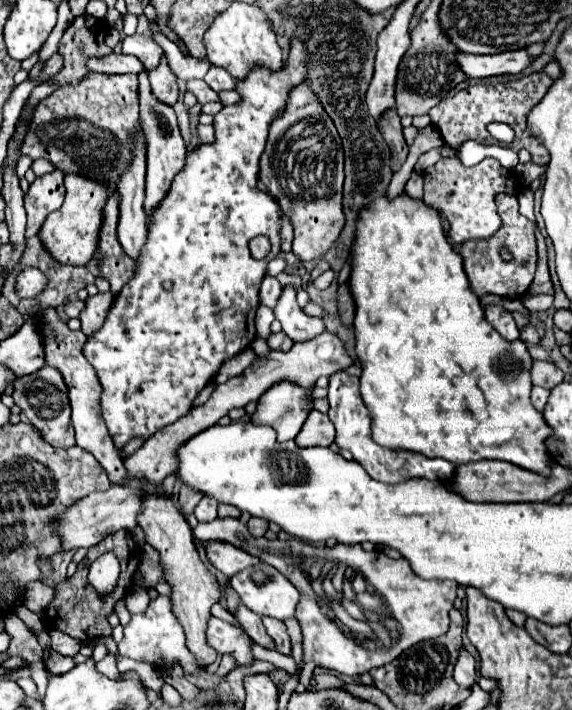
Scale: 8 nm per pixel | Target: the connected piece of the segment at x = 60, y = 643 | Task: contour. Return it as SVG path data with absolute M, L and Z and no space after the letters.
M51 630L49 636L51 636L51 640L53 640L51 648L53 648L55 652L63 654L63 656L75 656L75 654L79 652L79 648L81 648L81 642L77 642L77 640L71 638L69 634L61 634L59 630Z

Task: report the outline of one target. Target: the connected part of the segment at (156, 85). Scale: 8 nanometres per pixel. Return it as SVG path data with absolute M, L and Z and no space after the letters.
M165 54L161 56L161 66L157 66L157 70L149 70L149 80L151 80L151 90L153 94L165 102L165 104L175 104L179 94L177 94L177 78L173 74L173 70L167 64Z

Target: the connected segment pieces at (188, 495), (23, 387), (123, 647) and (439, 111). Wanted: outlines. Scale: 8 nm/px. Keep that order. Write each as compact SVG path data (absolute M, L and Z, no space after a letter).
M181 486L181 492L179 492L179 510L183 512L183 516L193 514L193 508L199 504L201 498L203 496L197 490L193 490L189 486Z
M43 366L41 370L29 376L17 378L13 382L13 400L49 444L59 446L59 448L69 448L75 444L75 432L69 420L71 408L69 408L69 398L67 398L67 386L55 368Z
M159 596L151 600L149 608L143 614L133 614L129 624L125 626L125 636L117 648L119 648L119 658L125 656L125 658L141 660L157 670L167 668L171 664L179 664L185 672L203 670L203 666L197 666L197 658L193 658L191 650L185 646L183 626L181 622L177 622L177 616L173 616L173 604L169 596Z
M533 72L533 74L523 76L519 80L509 80L509 82L499 82L499 84L471 84L471 86L463 88L461 92L457 92L455 96L441 100L437 106L433 106L429 110L431 122L441 132L443 140L447 140L447 144L451 144L451 146L457 146L465 140L491 144L495 140L487 134L485 126L489 122L509 122L509 126L515 130L515 140L509 144L509 148L515 152L525 148L533 154L535 164L545 166L549 162L549 152L527 132L525 116L545 96L551 82L553 80L547 74Z

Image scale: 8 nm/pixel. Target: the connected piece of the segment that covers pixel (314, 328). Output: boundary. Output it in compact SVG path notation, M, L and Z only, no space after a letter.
M291 286L283 288L283 294L273 312L275 312L275 318L283 326L283 332L293 342L313 340L315 336L319 336L325 330L321 318L313 318L299 308L299 304L295 300L295 290Z

